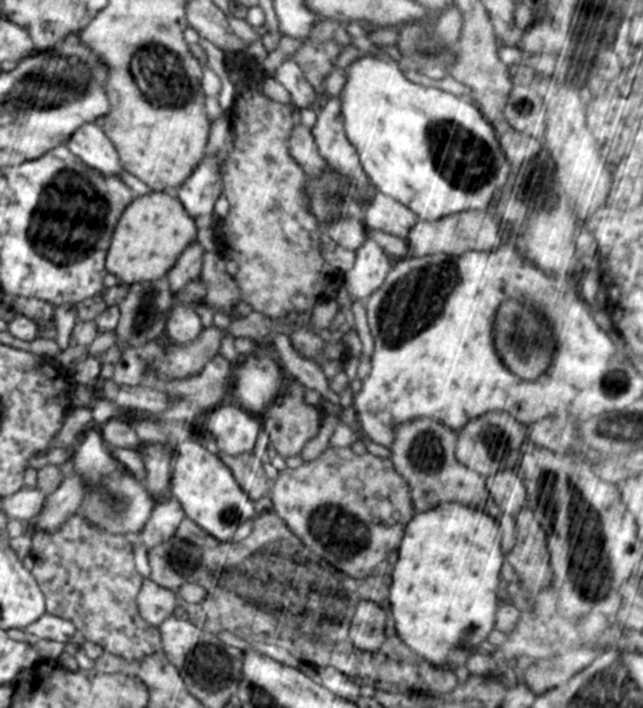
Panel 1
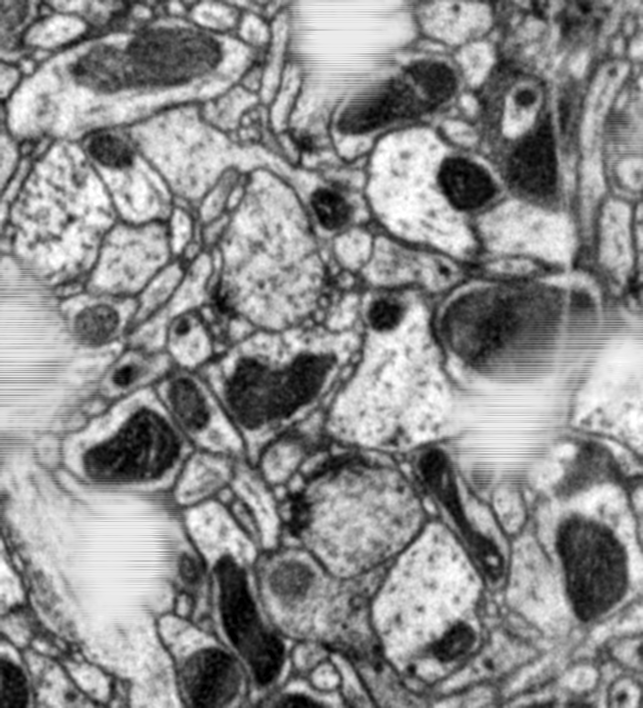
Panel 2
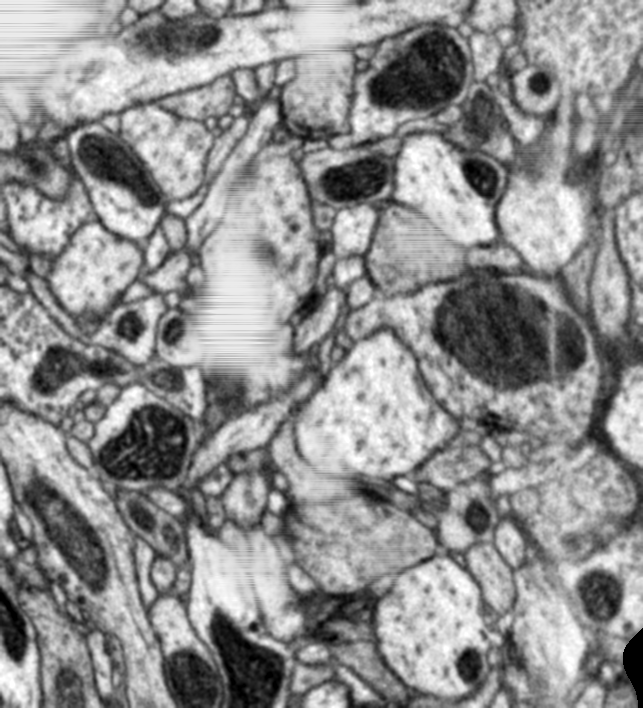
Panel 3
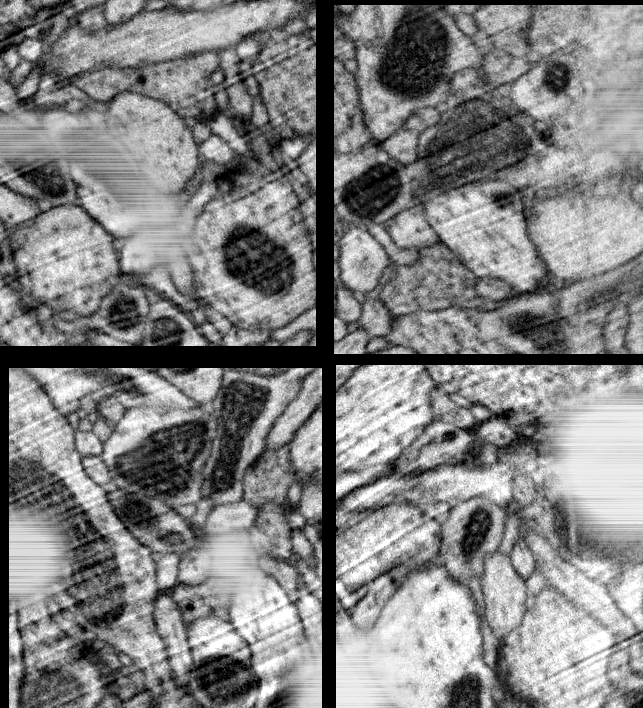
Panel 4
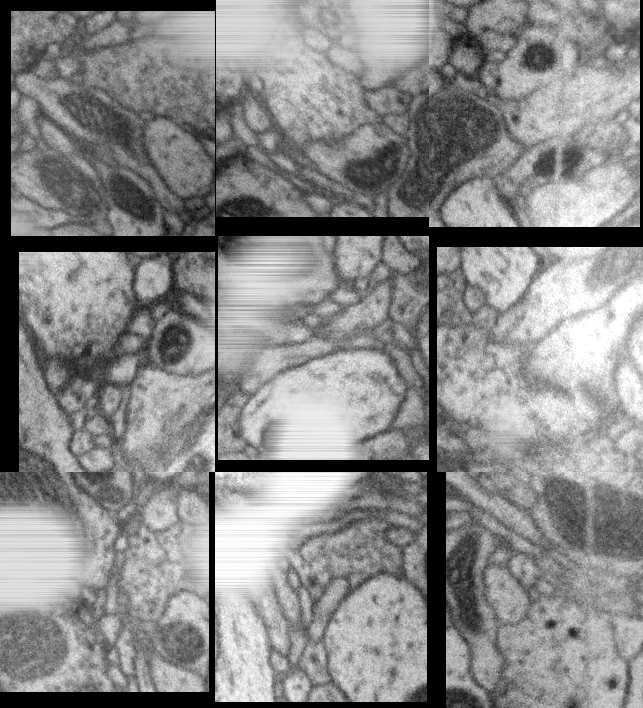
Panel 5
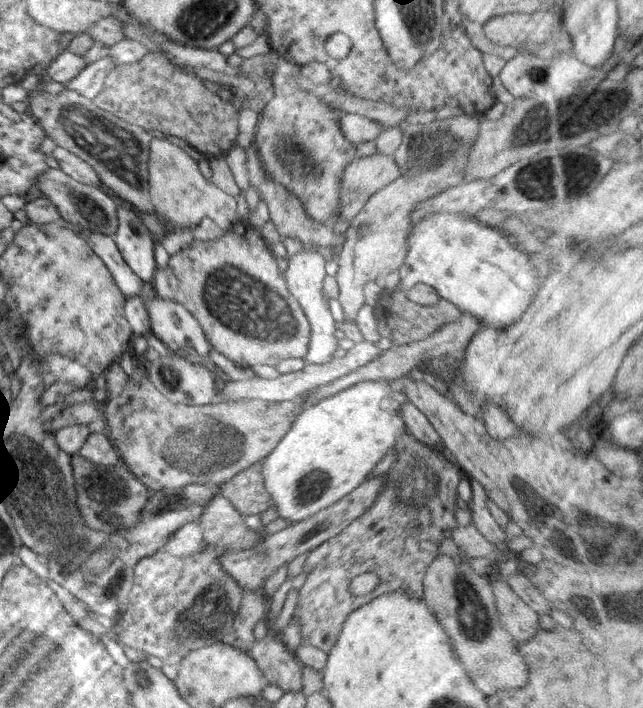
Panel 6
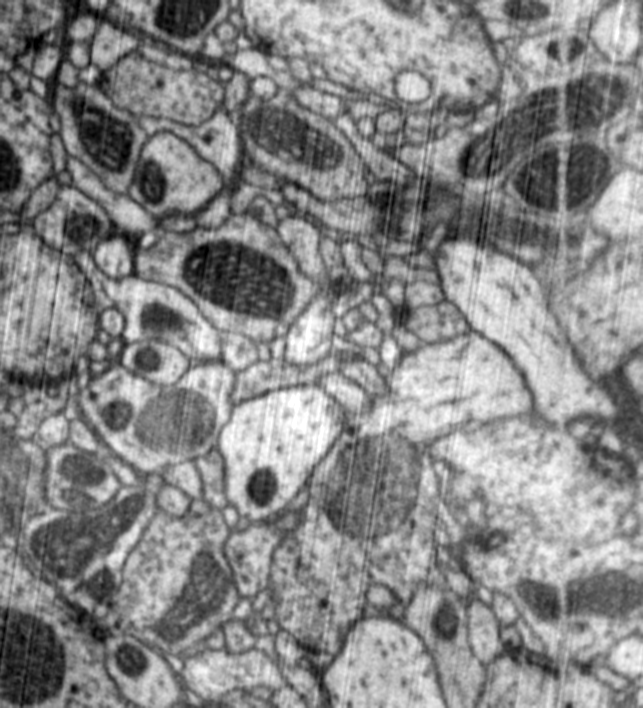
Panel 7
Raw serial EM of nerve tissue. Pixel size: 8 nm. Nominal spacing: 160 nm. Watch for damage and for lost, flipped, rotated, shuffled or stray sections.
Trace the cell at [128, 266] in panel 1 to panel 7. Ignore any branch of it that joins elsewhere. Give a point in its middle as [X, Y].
[23, 309]

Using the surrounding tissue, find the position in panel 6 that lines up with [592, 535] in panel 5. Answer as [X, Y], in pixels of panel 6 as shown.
[584, 551]

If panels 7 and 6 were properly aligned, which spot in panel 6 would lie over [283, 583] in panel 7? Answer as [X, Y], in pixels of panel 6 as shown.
[288, 593]

